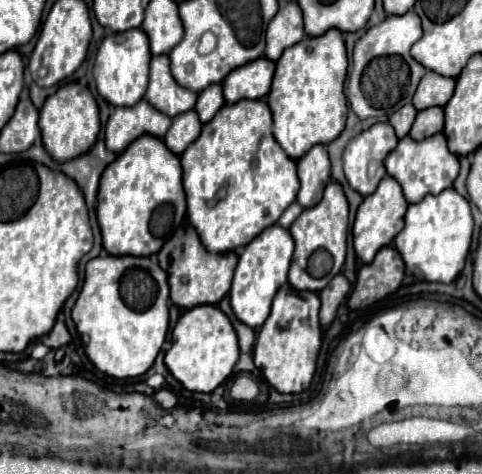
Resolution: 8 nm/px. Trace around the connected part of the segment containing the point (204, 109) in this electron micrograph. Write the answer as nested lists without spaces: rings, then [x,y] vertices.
[[[214,84],[208,86],[206,90],[202,90],[198,94],[198,102],[196,102],[196,112],[202,124],[210,122],[210,118],[214,118],[214,114],[224,106],[224,96],[222,96],[222,86]]]

